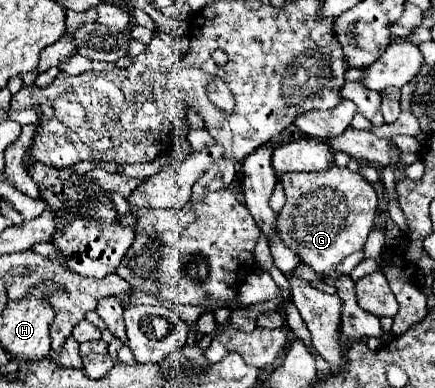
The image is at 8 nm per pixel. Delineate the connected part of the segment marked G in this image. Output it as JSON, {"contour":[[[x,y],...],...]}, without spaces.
{"contour":[[[333,165],[325,173],[283,173],[281,185],[285,187],[287,203],[277,217],[277,231],[281,233],[281,241],[285,241],[289,249],[295,249],[297,257],[301,257],[301,263],[309,265],[317,275],[325,277],[347,255],[363,249],[367,235],[375,225],[375,213],[377,213],[377,193],[373,185],[369,185],[369,181],[357,177],[357,173],[349,171],[347,167]]]}

